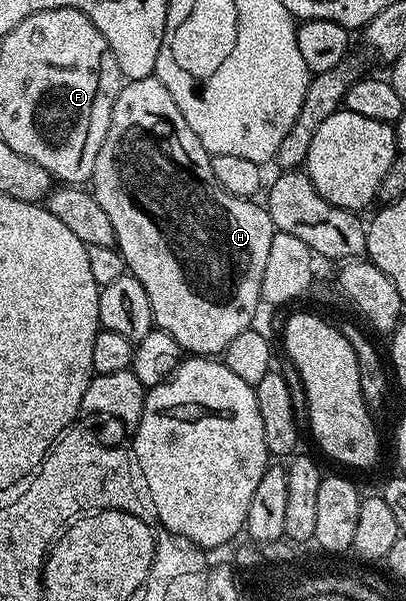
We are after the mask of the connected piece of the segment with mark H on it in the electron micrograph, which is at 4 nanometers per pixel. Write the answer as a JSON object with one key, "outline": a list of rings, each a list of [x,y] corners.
{"outline":[[[156,75],[147,79],[135,79],[125,81],[122,84],[119,95],[115,99],[115,107],[111,107],[111,123],[107,127],[107,137],[103,139],[103,145],[99,147],[99,155],[95,155],[95,167],[91,182],[93,198],[107,211],[107,219],[111,219],[111,227],[115,231],[115,247],[123,255],[126,270],[143,283],[143,291],[147,291],[147,299],[151,299],[151,311],[153,323],[156,328],[167,331],[175,343],[186,354],[213,357],[224,354],[227,343],[235,339],[244,329],[254,324],[253,316],[257,308],[262,308],[261,284],[263,283],[263,271],[267,268],[267,254],[271,251],[271,239],[275,232],[273,220],[268,208],[264,204],[256,205],[256,200],[247,197],[236,197],[226,191],[215,179],[213,174],[213,162],[210,150],[199,143],[197,133],[191,131],[187,119],[183,119],[183,111],[175,107],[173,93],[167,91],[167,87]]]}

